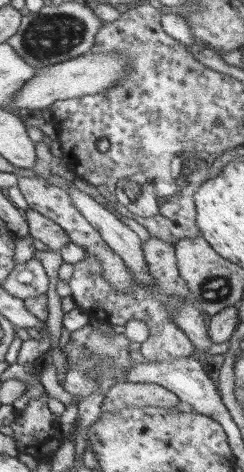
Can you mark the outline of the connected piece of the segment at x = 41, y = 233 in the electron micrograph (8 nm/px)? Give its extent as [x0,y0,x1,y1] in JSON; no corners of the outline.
[23,208,68,252]

